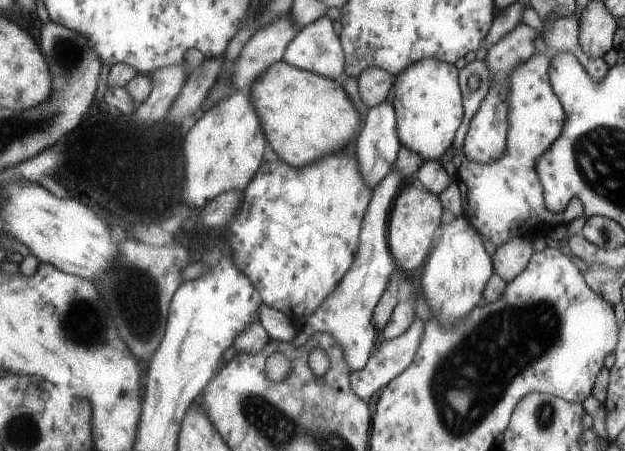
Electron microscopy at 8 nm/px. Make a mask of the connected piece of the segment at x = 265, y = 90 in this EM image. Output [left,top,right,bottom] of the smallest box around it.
[248,60,361,166]

